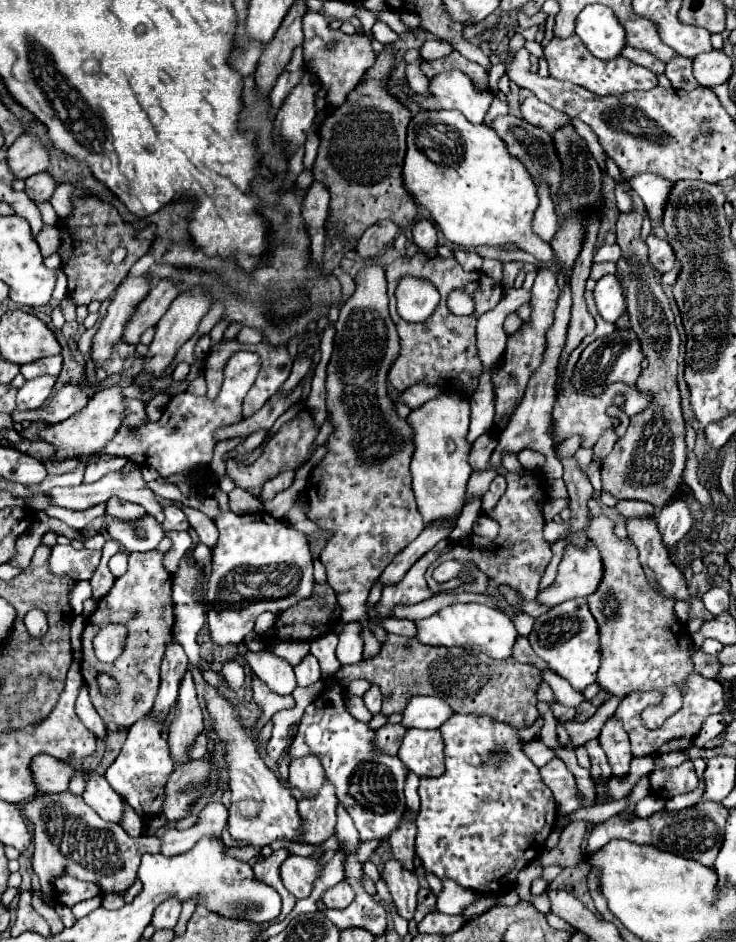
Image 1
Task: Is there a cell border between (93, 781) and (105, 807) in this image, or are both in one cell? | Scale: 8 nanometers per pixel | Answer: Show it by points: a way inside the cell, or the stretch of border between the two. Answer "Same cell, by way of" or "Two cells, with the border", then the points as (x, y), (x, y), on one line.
Same cell, by way of (95, 794)

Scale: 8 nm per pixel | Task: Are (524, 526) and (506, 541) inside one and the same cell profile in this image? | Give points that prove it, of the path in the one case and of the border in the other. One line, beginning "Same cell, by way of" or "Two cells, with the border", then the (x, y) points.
Same cell, by way of (517, 536)

